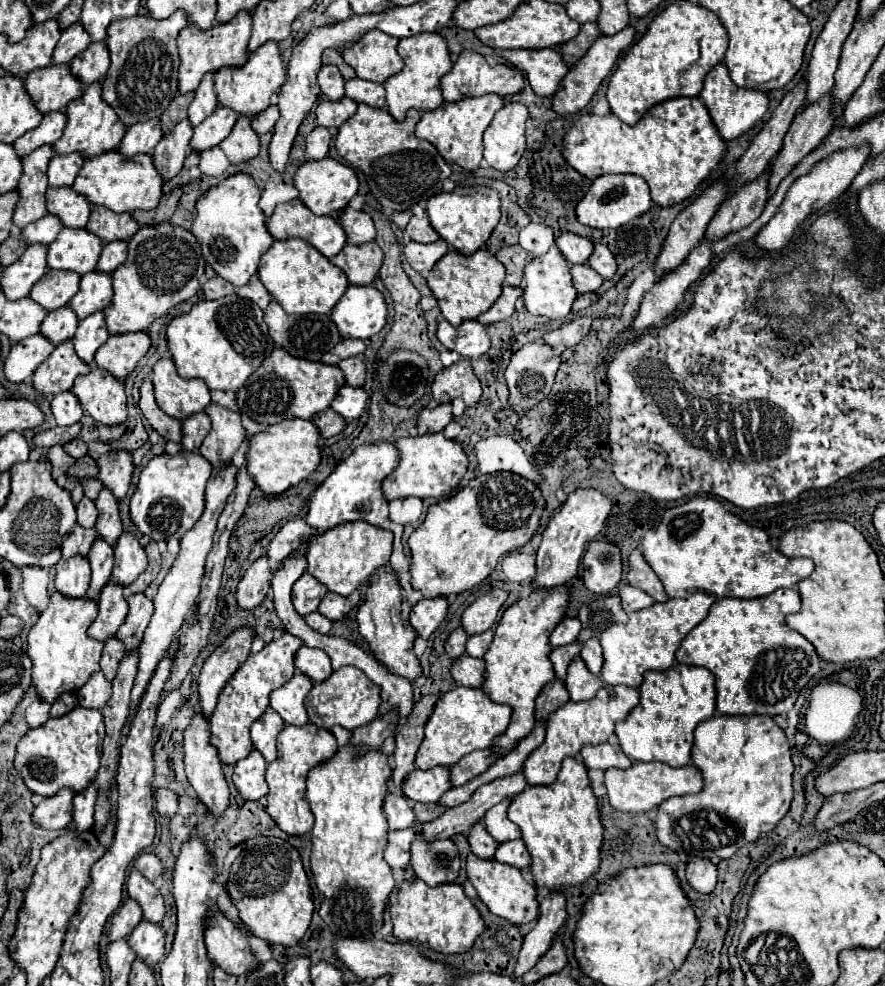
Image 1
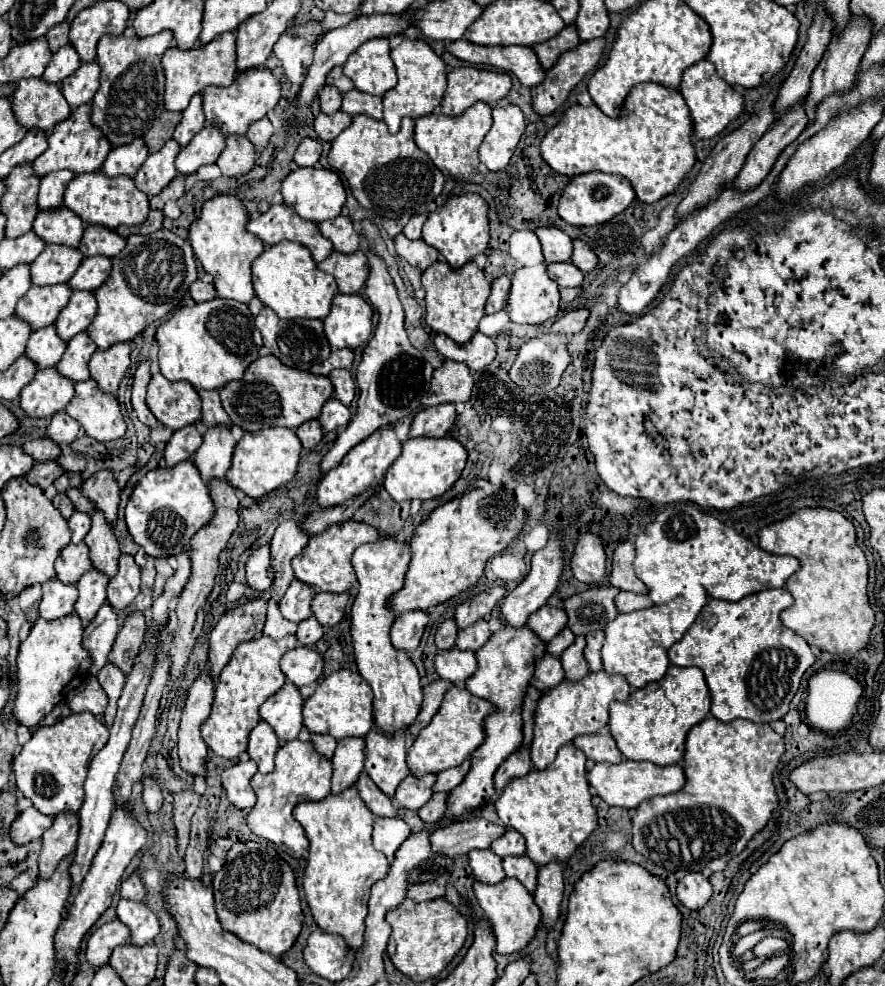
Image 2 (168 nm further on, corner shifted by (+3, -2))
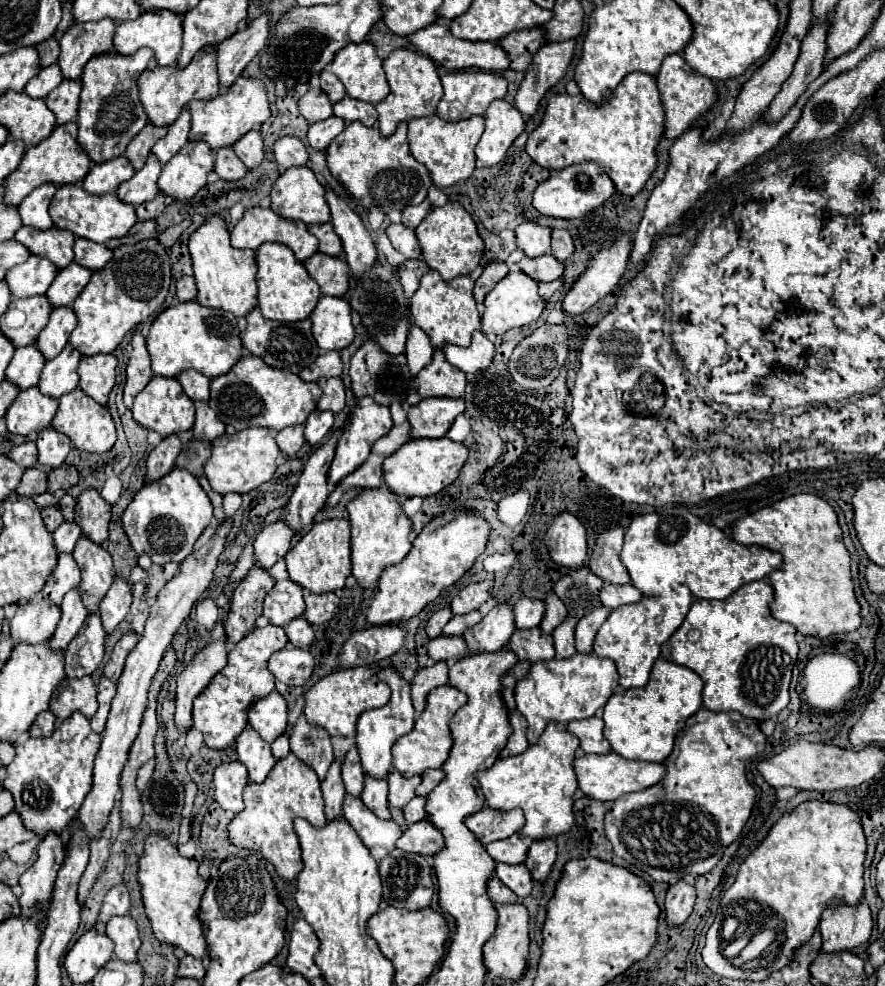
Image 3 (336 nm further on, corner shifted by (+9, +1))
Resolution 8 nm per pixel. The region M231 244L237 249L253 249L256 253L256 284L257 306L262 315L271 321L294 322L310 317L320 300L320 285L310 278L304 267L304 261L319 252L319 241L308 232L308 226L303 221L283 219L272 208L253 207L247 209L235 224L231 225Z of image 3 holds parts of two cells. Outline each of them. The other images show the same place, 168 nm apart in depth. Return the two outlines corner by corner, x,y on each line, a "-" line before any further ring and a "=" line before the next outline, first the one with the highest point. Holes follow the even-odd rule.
253,207
247,209
235,224
231,225
231,244
237,249
253,249
256,252
261,245
275,242
290,247
298,261
306,261
311,255
319,252
319,241
308,232
308,226
303,221
283,219
272,208
=
275,242
261,245
256,253
257,306
271,321
294,322
310,317
320,300
320,285
310,278
304,262
298,261
290,247

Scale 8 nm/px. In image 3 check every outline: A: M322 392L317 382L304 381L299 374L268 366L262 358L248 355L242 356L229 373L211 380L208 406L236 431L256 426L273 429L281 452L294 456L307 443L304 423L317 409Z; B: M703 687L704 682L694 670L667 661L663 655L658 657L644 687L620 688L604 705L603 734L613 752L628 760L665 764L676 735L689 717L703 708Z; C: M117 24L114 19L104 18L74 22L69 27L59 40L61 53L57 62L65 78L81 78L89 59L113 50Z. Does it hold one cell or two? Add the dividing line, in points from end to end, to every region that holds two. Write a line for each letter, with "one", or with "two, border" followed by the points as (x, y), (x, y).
A: two, border (303, 424), (292, 424), (275, 432)
B: one
C: one

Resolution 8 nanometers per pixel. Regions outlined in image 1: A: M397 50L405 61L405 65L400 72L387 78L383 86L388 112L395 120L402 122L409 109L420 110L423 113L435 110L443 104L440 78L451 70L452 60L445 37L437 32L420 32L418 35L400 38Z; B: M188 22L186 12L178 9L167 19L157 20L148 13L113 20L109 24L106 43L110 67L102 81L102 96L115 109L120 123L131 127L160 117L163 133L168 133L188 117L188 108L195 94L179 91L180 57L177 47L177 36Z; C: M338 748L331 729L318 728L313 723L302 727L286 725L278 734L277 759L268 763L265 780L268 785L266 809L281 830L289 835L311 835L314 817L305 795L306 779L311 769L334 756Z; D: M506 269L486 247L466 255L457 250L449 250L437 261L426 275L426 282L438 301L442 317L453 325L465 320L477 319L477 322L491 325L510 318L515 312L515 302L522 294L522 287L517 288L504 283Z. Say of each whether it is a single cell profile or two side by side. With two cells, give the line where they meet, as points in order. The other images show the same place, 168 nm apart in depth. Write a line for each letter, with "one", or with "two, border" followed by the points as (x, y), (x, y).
A: one
B: two, border (180, 93), (168, 105), (159, 116)
C: one
D: two, border (505, 284), (501, 287), (501, 293), (491, 305), (476, 318)

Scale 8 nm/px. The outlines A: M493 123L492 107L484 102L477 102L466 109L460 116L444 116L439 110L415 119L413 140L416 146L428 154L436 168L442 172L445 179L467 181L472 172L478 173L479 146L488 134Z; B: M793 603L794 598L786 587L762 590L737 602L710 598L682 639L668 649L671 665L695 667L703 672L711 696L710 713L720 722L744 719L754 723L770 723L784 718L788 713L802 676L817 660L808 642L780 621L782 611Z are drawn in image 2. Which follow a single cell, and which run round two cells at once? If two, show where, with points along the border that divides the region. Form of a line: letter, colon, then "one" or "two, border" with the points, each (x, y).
A: one
B: one

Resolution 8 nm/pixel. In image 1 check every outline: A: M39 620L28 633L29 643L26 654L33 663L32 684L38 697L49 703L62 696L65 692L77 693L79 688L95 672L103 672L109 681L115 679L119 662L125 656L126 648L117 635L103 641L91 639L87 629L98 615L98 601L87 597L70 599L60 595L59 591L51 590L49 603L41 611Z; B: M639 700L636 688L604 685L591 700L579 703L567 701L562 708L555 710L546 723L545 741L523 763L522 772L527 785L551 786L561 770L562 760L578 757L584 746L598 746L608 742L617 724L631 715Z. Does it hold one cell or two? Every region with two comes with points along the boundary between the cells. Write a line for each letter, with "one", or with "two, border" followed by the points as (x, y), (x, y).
A: two, border (104, 643), (99, 660), (100, 671)
B: one

